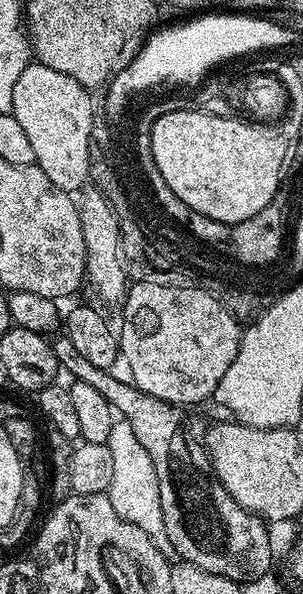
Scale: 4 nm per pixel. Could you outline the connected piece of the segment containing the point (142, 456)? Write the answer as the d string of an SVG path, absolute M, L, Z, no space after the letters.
M115 419L112 434L108 434L106 443L112 450L112 482L108 493L112 502L112 510L124 522L132 522L132 526L140 526L152 542L168 558L174 556L172 542L168 542L168 530L164 530L164 510L160 510L160 486L156 482L156 466L152 466L152 458L148 458L148 450L140 446L136 434L132 434L132 426L127 420Z

